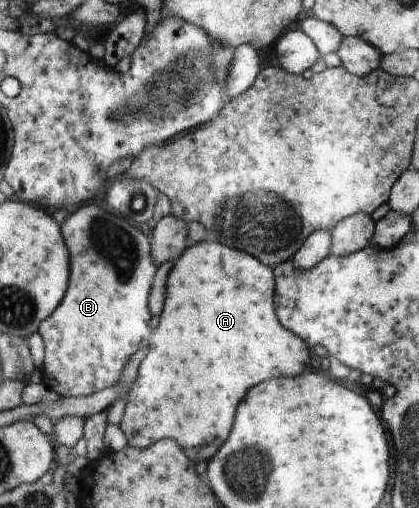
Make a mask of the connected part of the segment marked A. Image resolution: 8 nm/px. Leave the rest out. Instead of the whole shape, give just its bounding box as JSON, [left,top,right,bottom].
[119,242,310,462]

